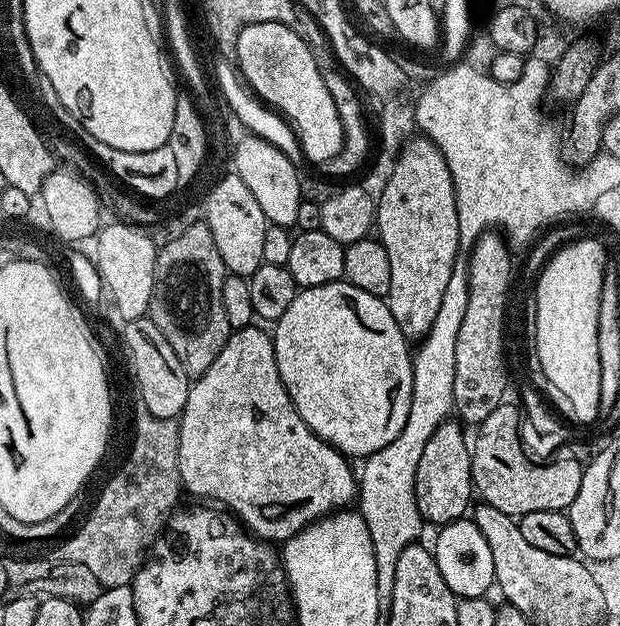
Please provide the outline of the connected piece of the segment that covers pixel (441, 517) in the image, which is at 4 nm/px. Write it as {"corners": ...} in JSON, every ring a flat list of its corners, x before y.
{"corners":[[458,420,442,422,424,444,424,453,416,468,416,504,427,523,435,522,441,528,447,522,454,522,471,509,472,479,470,477,470,451,468,434,463,423]]}

